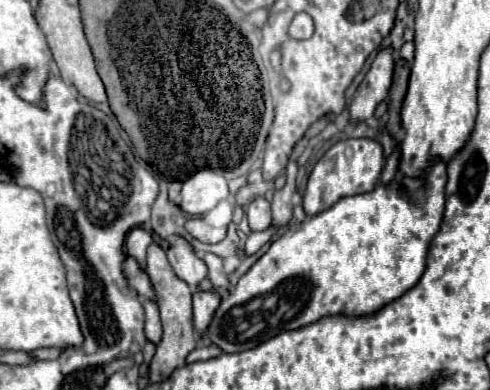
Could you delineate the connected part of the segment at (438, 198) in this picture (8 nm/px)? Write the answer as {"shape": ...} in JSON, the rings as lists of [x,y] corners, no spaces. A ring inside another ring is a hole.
{"shape":[[[435,158],[417,178],[401,178],[401,180],[393,180],[389,184],[377,182],[375,190],[367,192],[367,194],[357,194],[357,196],[345,196],[341,200],[337,200],[331,208],[315,214],[315,216],[307,216],[303,222],[291,226],[279,240],[275,240],[271,244],[271,248],[267,250],[267,254],[263,254],[251,268],[249,272],[239,280],[239,284],[235,286],[235,290],[229,292],[229,296],[221,302],[221,306],[215,312],[215,318],[209,326],[207,338],[209,342],[215,342],[217,346],[223,348],[223,352],[243,352],[249,348],[255,348],[257,344],[269,340],[271,336],[277,336],[281,330],[295,330],[307,324],[317,322],[323,316],[333,316],[339,312],[345,312],[349,316],[355,314],[373,314],[379,308],[383,308],[385,304],[389,304],[389,300],[395,300],[397,296],[405,294],[409,288],[413,288],[413,284],[417,284],[417,280],[421,278],[421,272],[425,270],[425,258],[427,258],[427,250],[429,244],[433,240],[433,236],[437,234],[441,220],[443,220],[443,210],[445,210],[445,184],[447,184],[447,164],[439,158]]]}

